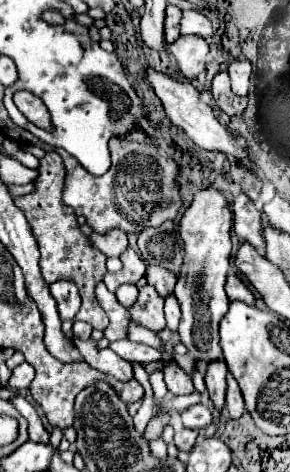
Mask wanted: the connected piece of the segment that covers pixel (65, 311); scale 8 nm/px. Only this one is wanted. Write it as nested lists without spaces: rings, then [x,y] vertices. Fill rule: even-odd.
[[[56,281],[50,285],[50,293],[58,303],[58,313],[62,321],[72,321],[80,309],[80,295],[72,281]]]

